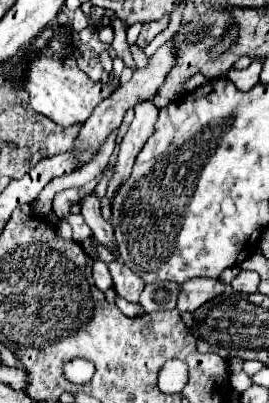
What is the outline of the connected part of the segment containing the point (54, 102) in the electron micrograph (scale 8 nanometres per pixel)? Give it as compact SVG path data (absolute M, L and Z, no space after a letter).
M37 56L37 60L33 60L33 68L29 68L29 76L25 76L25 90L29 92L31 98L31 106L35 112L51 118L55 124L59 126L73 126L73 124L83 124L91 112L95 110L95 106L105 100L113 88L119 86L119 74L123 70L123 58L115 56L113 58L113 72L117 76L117 84L103 84L100 81L92 81L85 72L81 72L75 62L67 62L61 64L61 60L55 58L45 58L45 56Z

